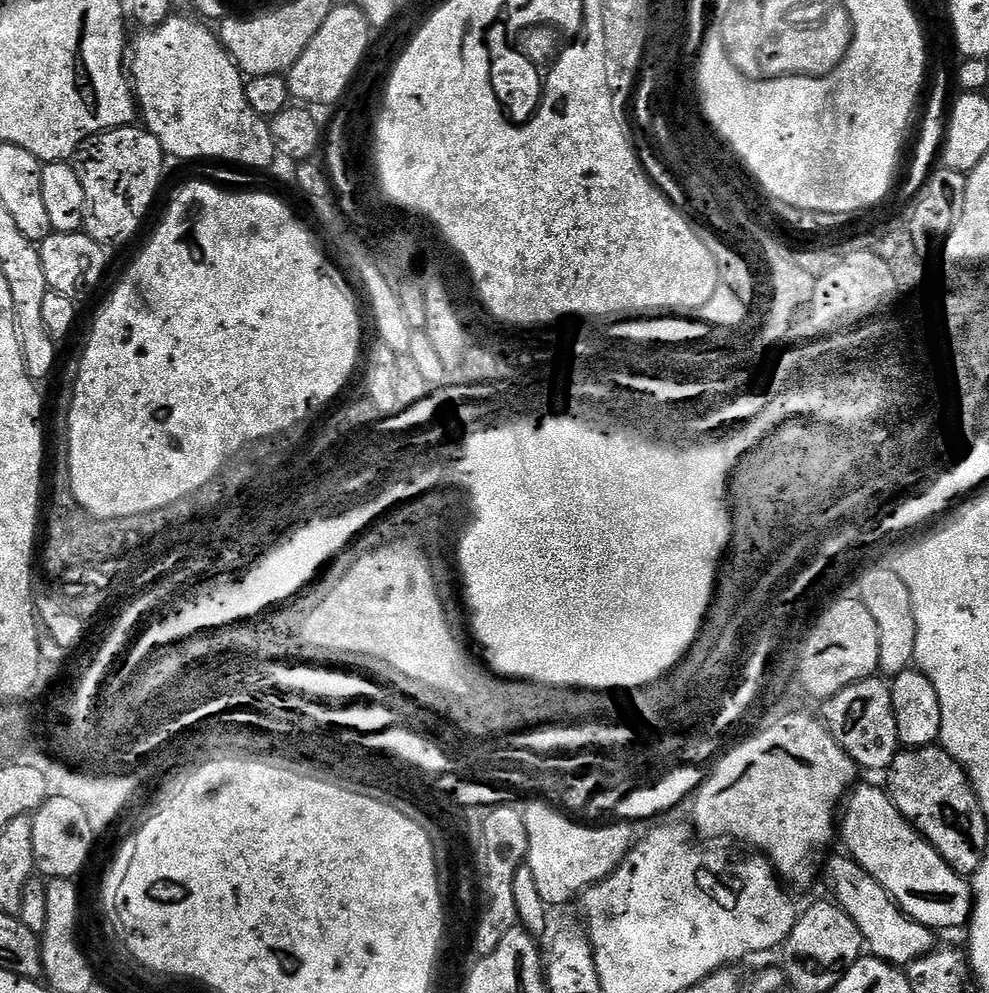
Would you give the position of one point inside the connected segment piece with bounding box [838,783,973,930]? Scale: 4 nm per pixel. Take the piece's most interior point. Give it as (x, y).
(882, 840)

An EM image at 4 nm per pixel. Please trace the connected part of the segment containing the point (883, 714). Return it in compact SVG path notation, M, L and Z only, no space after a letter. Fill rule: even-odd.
M880 678L859 680L823 701L822 708L822 719L828 732L836 739L838 746L842 746L846 754L850 754L857 769L887 773L896 753L902 748L898 738L898 725L894 722L891 687Z

